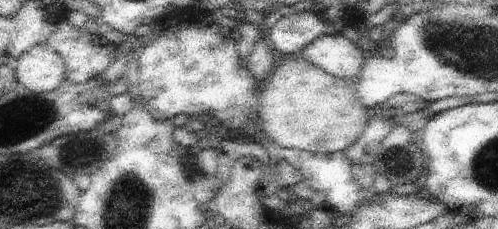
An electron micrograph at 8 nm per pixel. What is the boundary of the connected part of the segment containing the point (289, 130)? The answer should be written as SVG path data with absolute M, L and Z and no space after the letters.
M278 56L272 75L260 81L262 129L276 143L312 153L346 152L367 130L373 114L363 106L357 82L339 78L301 56Z

